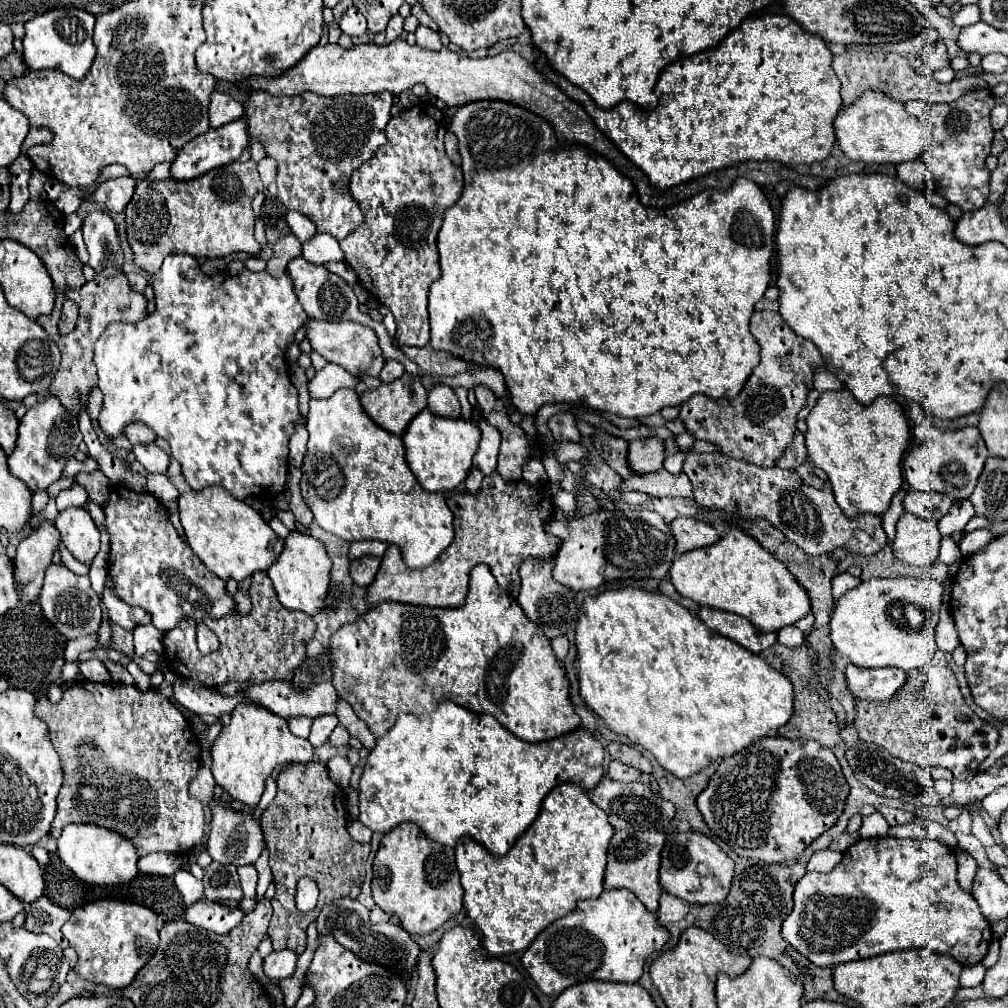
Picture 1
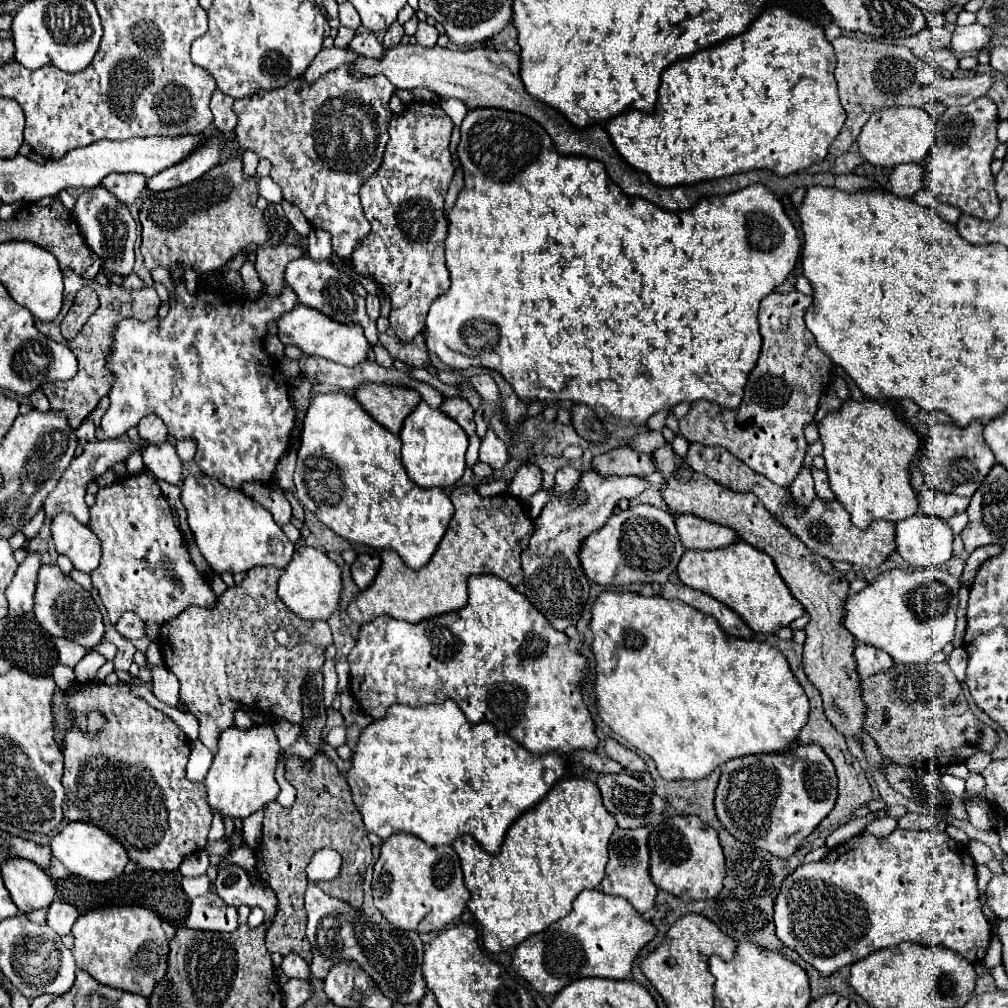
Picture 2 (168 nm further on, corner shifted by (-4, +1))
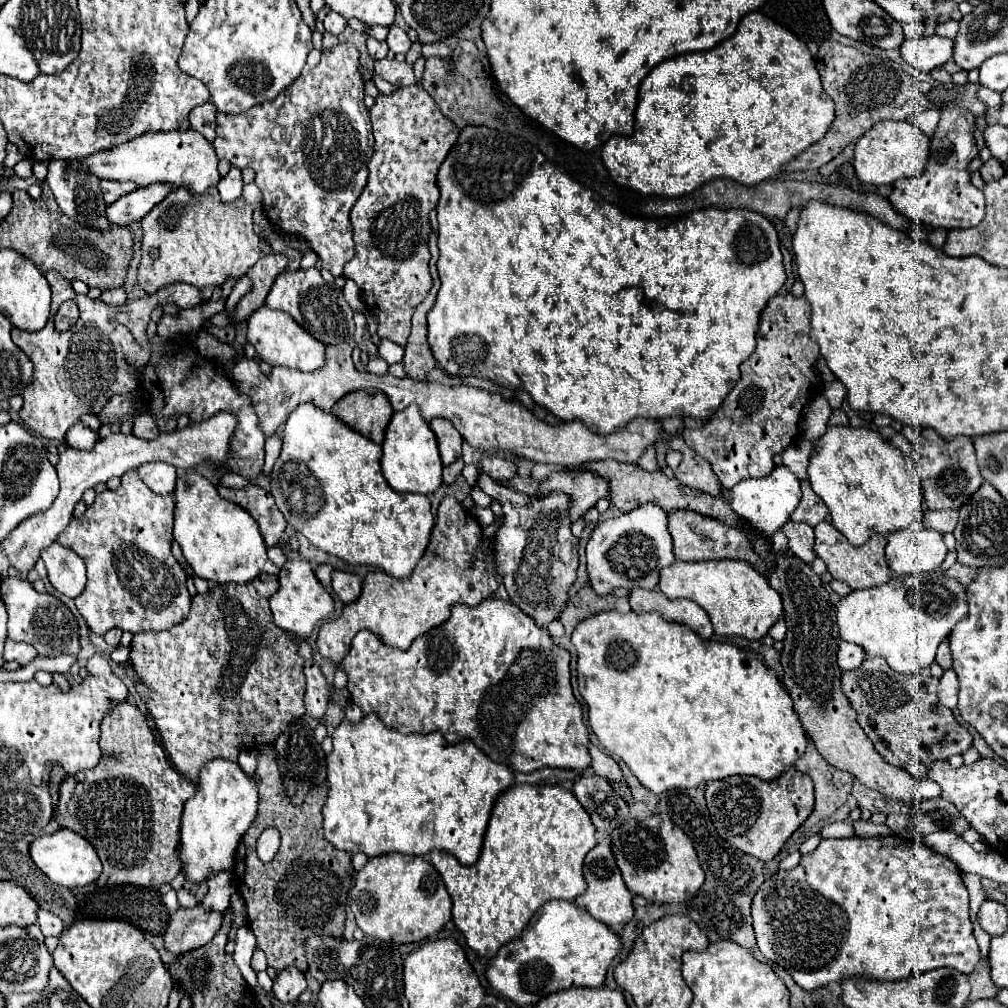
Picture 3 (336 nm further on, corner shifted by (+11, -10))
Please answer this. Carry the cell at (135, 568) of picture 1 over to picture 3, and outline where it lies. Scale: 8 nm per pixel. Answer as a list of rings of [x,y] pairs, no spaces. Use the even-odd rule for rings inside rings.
[[[129,470],[123,478],[121,478],[121,486],[117,490],[105,490],[101,494],[97,494],[95,502],[87,508],[87,512],[81,516],[81,518],[73,518],[67,526],[67,530],[63,530],[59,536],[57,536],[57,542],[65,548],[71,548],[73,552],[79,554],[79,558],[83,558],[85,566],[87,566],[87,576],[89,576],[89,588],[85,588],[85,592],[75,600],[77,604],[77,610],[81,612],[81,616],[85,618],[85,622],[89,624],[89,628],[95,632],[95,634],[105,634],[109,632],[111,628],[121,628],[121,630],[129,630],[133,634],[137,632],[145,632],[145,630],[167,630],[175,624],[179,624],[187,614],[189,614],[189,606],[191,606],[191,596],[187,592],[187,576],[183,572],[183,568],[179,566],[179,562],[175,560],[175,556],[171,554],[171,542],[173,542],[173,512],[175,512],[175,498],[173,496],[159,496],[159,494],[153,494],[143,482],[141,478],[137,476],[135,470]]]

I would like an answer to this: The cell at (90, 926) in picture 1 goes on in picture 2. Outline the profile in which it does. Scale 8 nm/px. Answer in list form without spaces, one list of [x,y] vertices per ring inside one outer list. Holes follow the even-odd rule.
[[[144,906],[94,908],[76,919],[72,935],[72,953],[76,959],[76,967],[108,987],[148,997],[152,993],[152,987],[166,973],[166,957],[170,951],[168,939],[162,931],[160,917]]]

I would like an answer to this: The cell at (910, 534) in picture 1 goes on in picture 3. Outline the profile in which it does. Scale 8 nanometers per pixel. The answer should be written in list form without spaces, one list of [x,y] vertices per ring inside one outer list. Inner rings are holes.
[[[905,528],[887,536],[887,564],[895,574],[933,572],[947,556],[943,534],[927,528]]]

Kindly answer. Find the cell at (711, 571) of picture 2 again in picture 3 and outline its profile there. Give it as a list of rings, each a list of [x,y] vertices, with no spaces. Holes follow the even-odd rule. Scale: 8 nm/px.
[[[675,560],[671,566],[661,570],[659,588],[669,600],[687,598],[697,602],[707,612],[715,634],[761,640],[783,614],[781,596],[777,590],[769,586],[763,574],[741,560]]]

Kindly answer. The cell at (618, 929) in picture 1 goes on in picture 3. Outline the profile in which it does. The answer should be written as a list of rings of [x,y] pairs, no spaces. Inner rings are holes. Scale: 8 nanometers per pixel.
[[[551,900],[533,916],[521,936],[503,944],[491,960],[485,978],[489,984],[519,1006],[535,1006],[541,998],[567,990],[603,984],[611,960],[619,954],[621,940],[587,910],[567,900]]]

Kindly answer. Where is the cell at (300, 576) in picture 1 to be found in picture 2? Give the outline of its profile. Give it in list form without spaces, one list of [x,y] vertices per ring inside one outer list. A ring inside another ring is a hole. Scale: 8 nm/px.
[[[302,545],[294,551],[278,583],[278,595],[286,603],[286,607],[290,607],[302,619],[310,621],[328,619],[340,603],[340,591],[342,591],[340,567],[324,551],[308,545]]]

